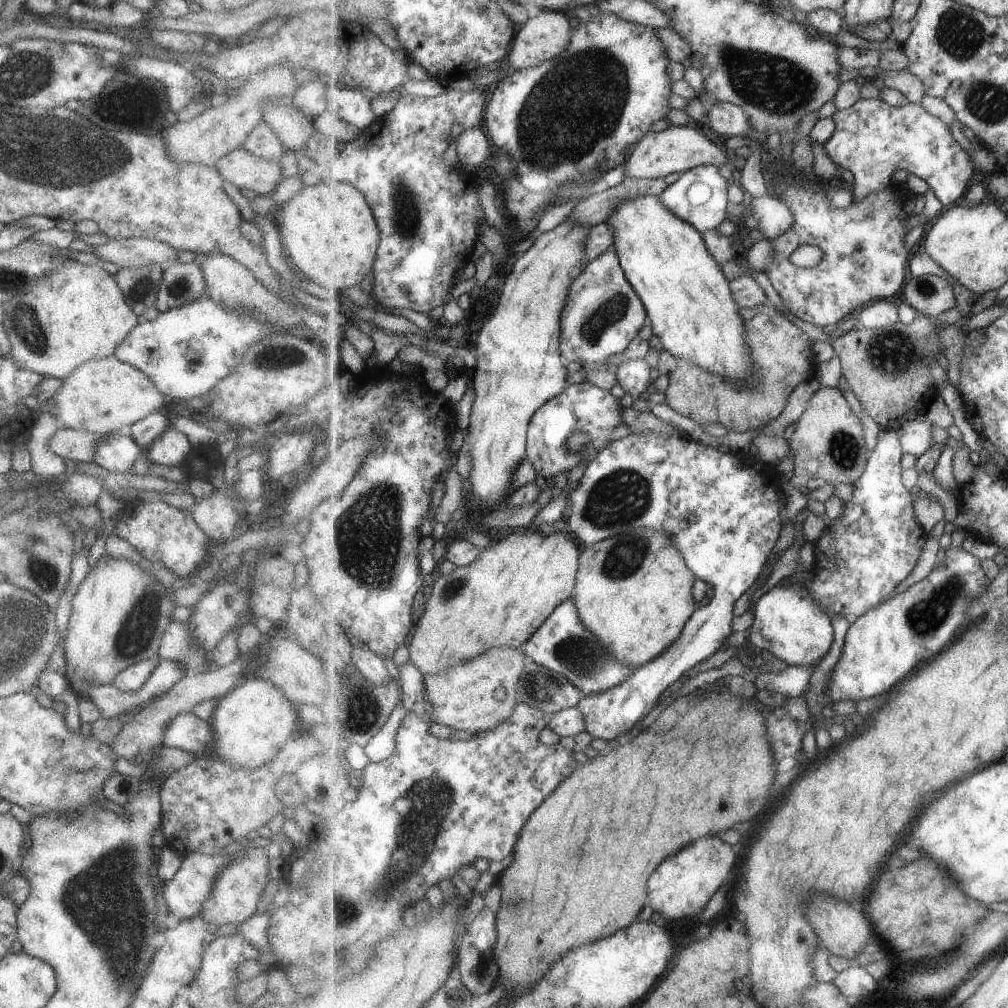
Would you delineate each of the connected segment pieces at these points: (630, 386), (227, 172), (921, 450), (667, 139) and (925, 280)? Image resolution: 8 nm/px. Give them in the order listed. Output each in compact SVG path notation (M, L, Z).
M628 359L620 362L616 368L618 384L635 399L651 384L651 366L645 360Z
M241 147L234 148L221 156L216 166L218 175L223 181L231 183L238 189L250 190L254 195L269 196L275 186L282 180L279 161L276 163L263 160Z
M908 417L897 430L905 453L921 458L934 444L934 426L926 418Z
M690 124L670 126L662 131L650 130L633 148L628 160L624 164L625 176L633 179L665 178L673 172L680 174L692 168L714 164L725 166L729 162L729 154L723 152L713 138L703 136L701 132Z
M936 275L910 278L902 294L918 314L938 317L957 306L957 293L952 282Z

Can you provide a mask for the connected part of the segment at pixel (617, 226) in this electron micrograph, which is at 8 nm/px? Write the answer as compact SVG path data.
M659 195L626 199L611 215L608 223L614 228L614 249L620 255L626 277L644 302L652 339L675 359L693 361L702 369L733 379L741 386L741 381L753 374L748 345L748 322L733 296L728 275L709 252L700 230L669 210Z

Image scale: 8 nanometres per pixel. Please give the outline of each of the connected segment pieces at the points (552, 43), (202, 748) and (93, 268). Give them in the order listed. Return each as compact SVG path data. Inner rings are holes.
M541 10L539 14L527 20L525 24L519 26L515 35L510 53L508 54L509 67L526 69L538 67L568 49L572 41L571 22L565 18L565 14L560 11Z
M190 712L183 713L175 715L167 723L162 745L207 756L210 754L213 735L208 721L201 720Z
M66 259L57 269L40 276L29 291L15 295L1 306L4 310L3 326L10 342L8 354L16 366L59 380L89 359L111 356L115 347L140 321L125 304L111 274L101 265L83 265L73 259Z

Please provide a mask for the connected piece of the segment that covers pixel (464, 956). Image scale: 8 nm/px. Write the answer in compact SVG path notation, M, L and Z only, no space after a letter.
M484 907L477 913L477 918L474 918L466 926L463 936L461 936L461 948L459 948L459 962L457 962L457 968L460 972L460 977L471 989L473 994L487 994L491 992L493 987L496 986L500 972L499 966L495 962L494 952L495 942L497 942L497 929L496 926L496 913L490 910L488 907Z

